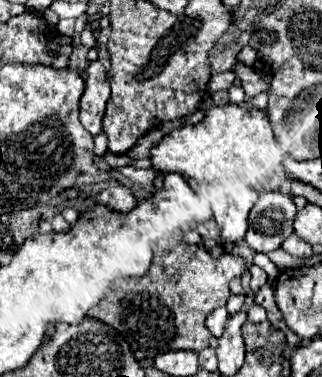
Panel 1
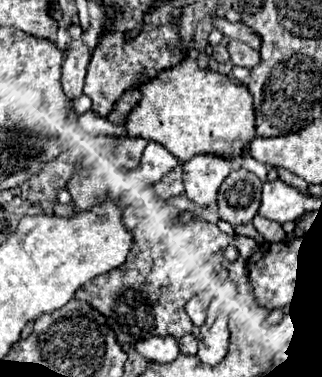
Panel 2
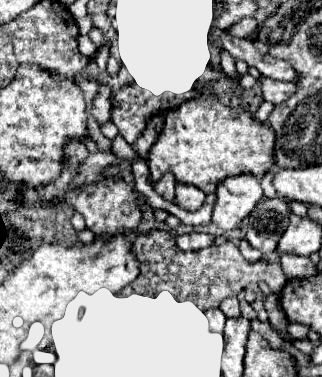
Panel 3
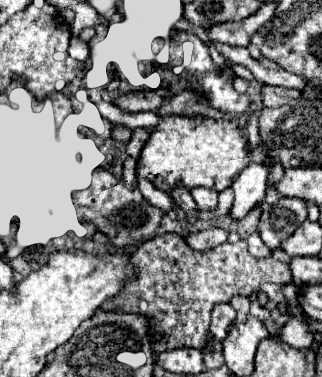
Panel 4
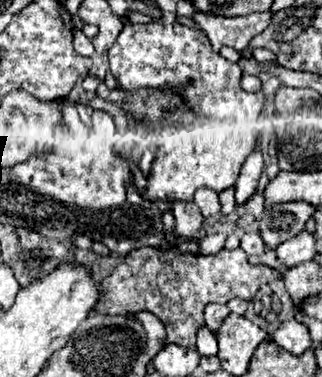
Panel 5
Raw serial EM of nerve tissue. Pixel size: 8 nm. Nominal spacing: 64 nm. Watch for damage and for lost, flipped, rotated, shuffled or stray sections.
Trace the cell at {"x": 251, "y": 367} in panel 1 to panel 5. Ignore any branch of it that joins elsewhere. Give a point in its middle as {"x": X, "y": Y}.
{"x": 275, "y": 375}

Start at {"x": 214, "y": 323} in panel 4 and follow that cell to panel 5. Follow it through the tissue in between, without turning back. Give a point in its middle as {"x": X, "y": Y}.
{"x": 215, "y": 315}

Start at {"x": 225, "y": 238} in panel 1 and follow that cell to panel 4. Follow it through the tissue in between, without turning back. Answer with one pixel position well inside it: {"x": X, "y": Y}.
{"x": 251, "y": 188}

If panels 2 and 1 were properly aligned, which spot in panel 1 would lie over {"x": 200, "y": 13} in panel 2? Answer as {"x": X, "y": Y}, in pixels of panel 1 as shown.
{"x": 219, "y": 47}

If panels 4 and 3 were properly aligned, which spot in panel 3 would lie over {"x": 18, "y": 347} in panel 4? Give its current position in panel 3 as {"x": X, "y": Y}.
{"x": 8, "y": 349}

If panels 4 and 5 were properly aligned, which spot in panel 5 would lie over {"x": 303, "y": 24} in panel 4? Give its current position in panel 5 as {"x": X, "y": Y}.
{"x": 306, "y": 21}

